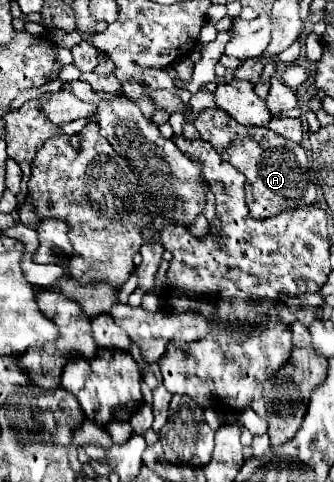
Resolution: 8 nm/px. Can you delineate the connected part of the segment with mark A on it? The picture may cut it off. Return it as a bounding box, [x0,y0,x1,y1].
[195,108,317,218]

